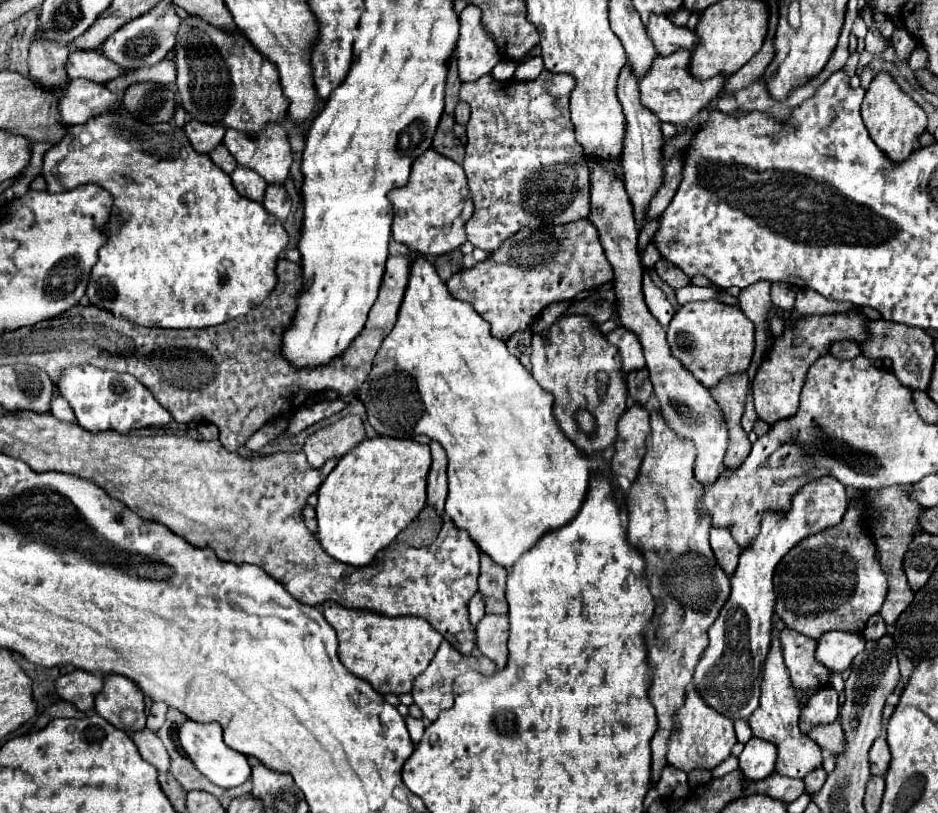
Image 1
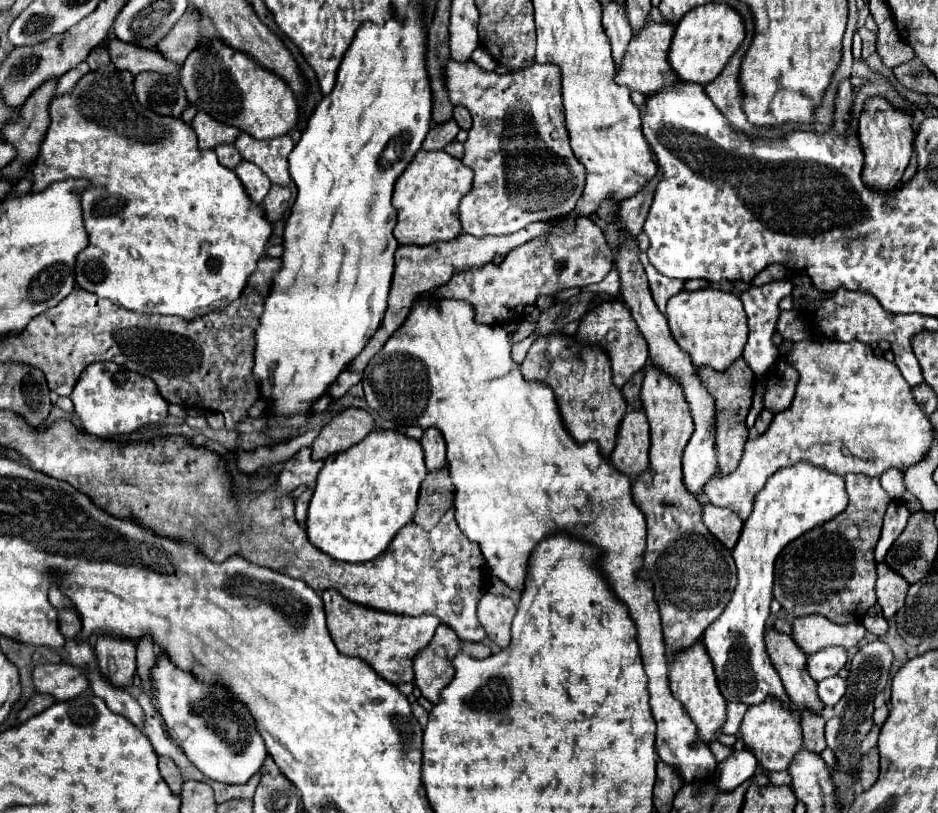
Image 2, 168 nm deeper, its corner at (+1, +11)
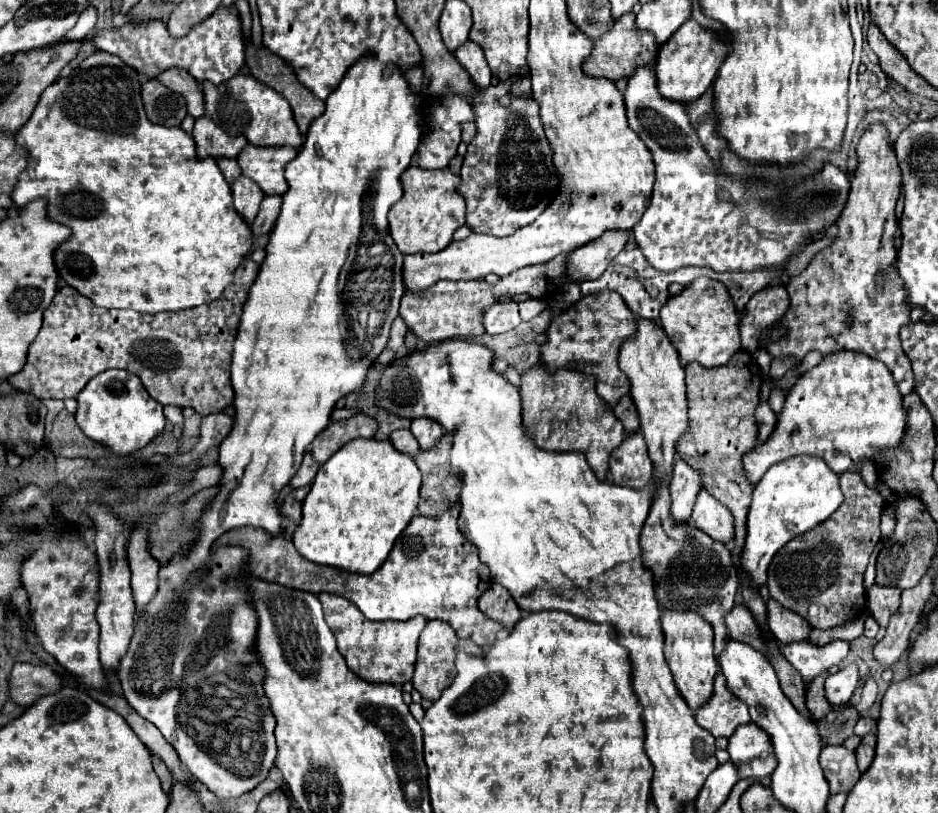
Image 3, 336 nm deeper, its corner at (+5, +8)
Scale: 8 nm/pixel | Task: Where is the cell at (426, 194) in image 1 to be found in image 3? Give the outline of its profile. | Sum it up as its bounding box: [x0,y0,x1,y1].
[388,165,466,255]

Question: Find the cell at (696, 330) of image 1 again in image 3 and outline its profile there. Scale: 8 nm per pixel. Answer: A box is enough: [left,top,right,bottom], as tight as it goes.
[660,277,740,367]

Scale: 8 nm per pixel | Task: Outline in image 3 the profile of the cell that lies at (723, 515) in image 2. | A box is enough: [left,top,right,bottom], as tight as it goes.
[692,489,734,543]

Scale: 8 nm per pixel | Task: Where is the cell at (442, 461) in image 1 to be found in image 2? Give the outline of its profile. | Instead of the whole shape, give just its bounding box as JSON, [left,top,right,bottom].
[420,428,446,472]

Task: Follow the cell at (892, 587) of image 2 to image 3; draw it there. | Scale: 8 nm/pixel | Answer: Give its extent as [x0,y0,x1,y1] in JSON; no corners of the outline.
[868,585,900,627]

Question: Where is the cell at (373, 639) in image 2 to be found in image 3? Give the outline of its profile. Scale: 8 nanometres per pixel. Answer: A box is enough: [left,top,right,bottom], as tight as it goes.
[318,593,426,687]

